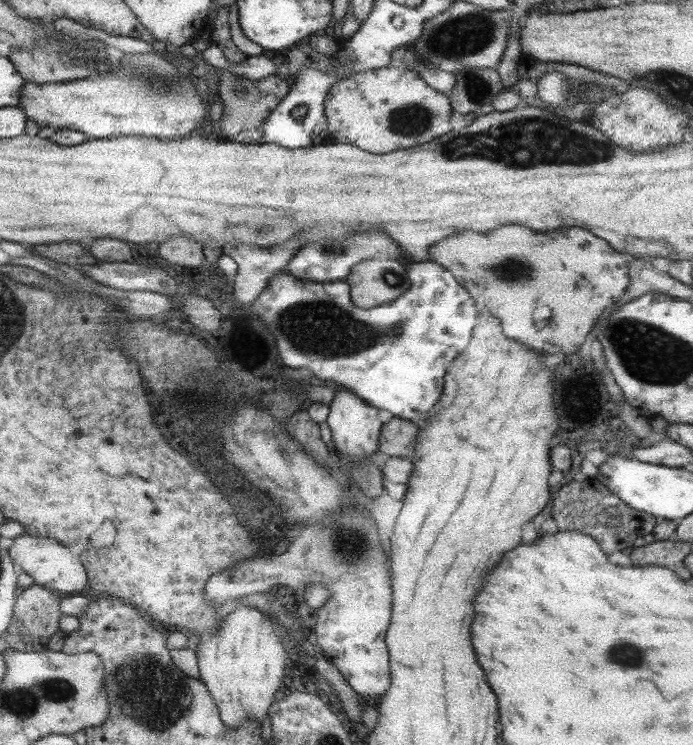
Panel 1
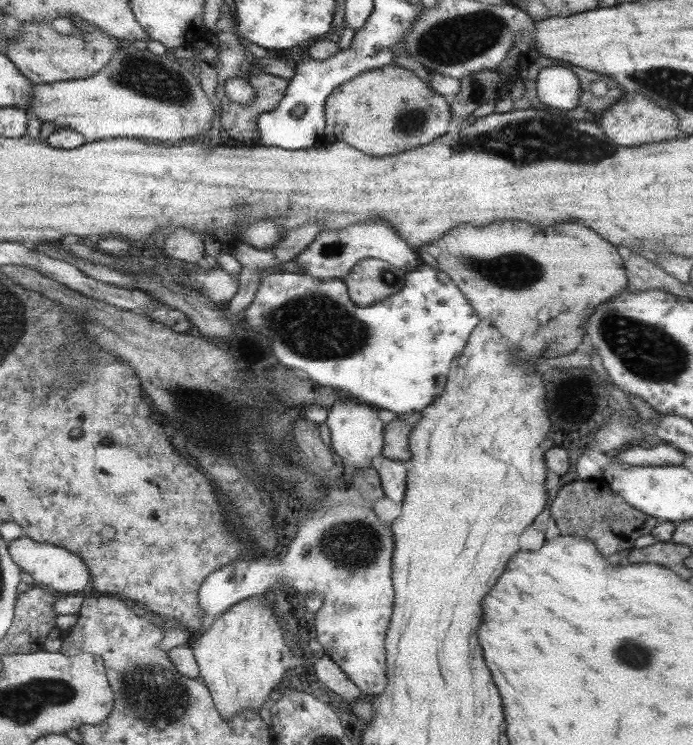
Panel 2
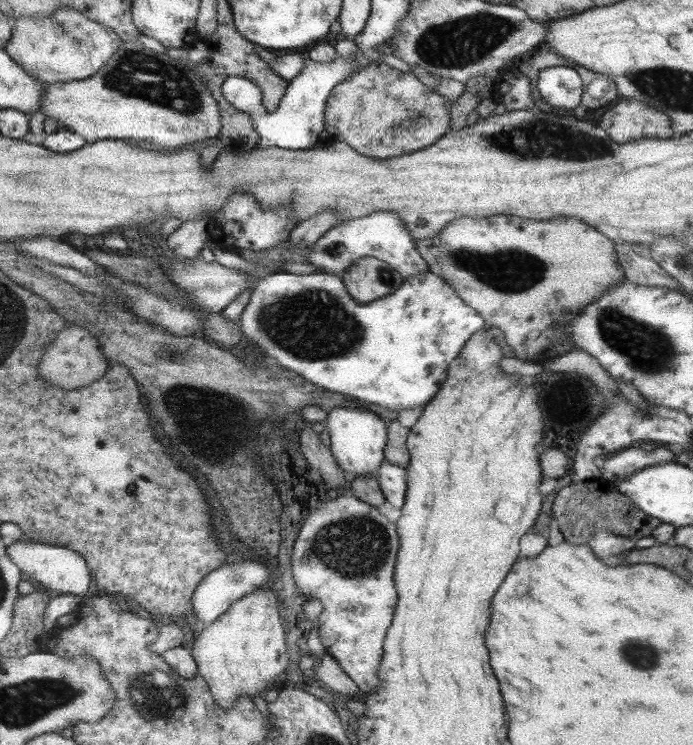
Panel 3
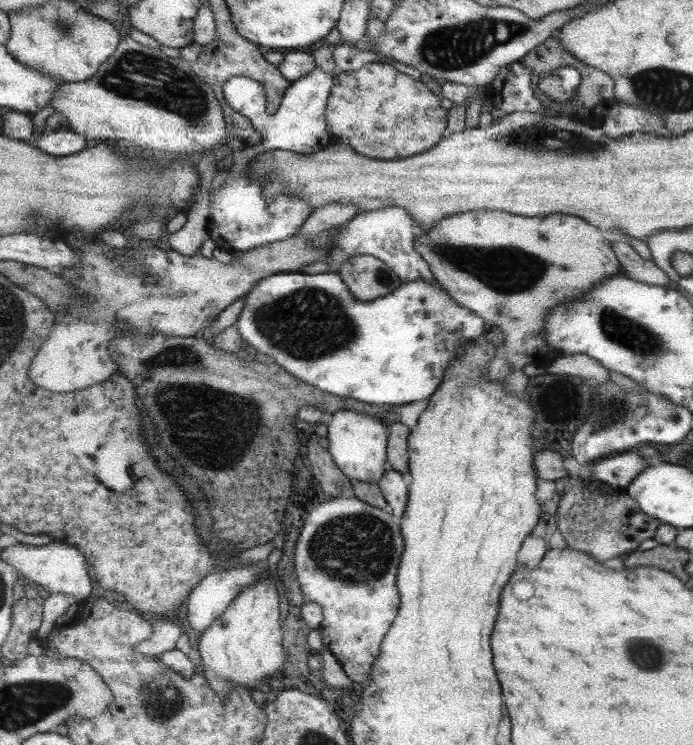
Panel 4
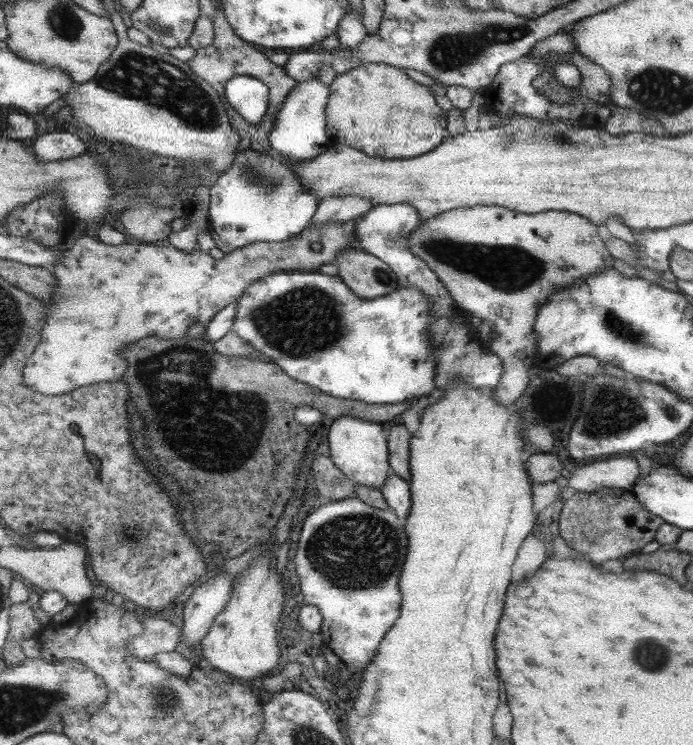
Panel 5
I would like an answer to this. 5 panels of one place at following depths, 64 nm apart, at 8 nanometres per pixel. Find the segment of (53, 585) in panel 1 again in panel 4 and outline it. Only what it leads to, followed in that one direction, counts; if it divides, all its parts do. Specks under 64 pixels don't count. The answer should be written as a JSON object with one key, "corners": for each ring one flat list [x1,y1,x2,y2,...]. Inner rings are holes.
{"corners":[[21,543,8,546,2,557,20,570,25,581,33,581,47,589,50,593,73,595,76,599,87,598,93,590,93,580,89,574,88,559,77,547,67,543,51,543,43,546,33,546]]}

